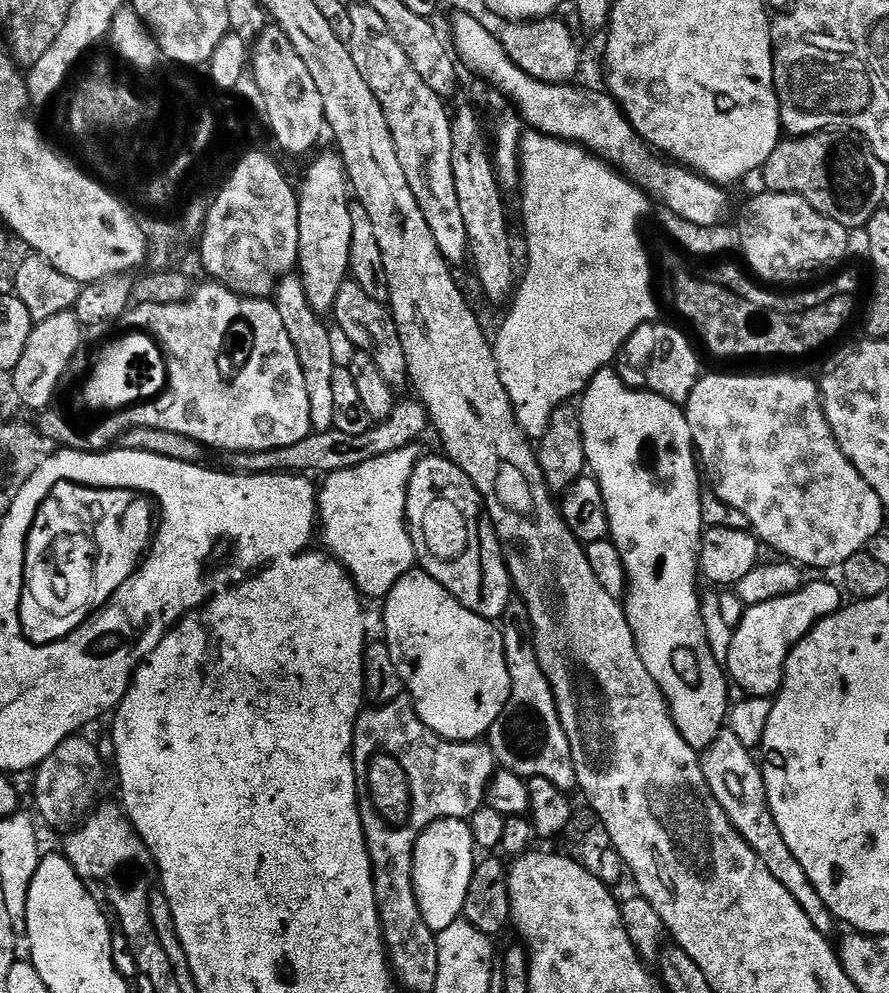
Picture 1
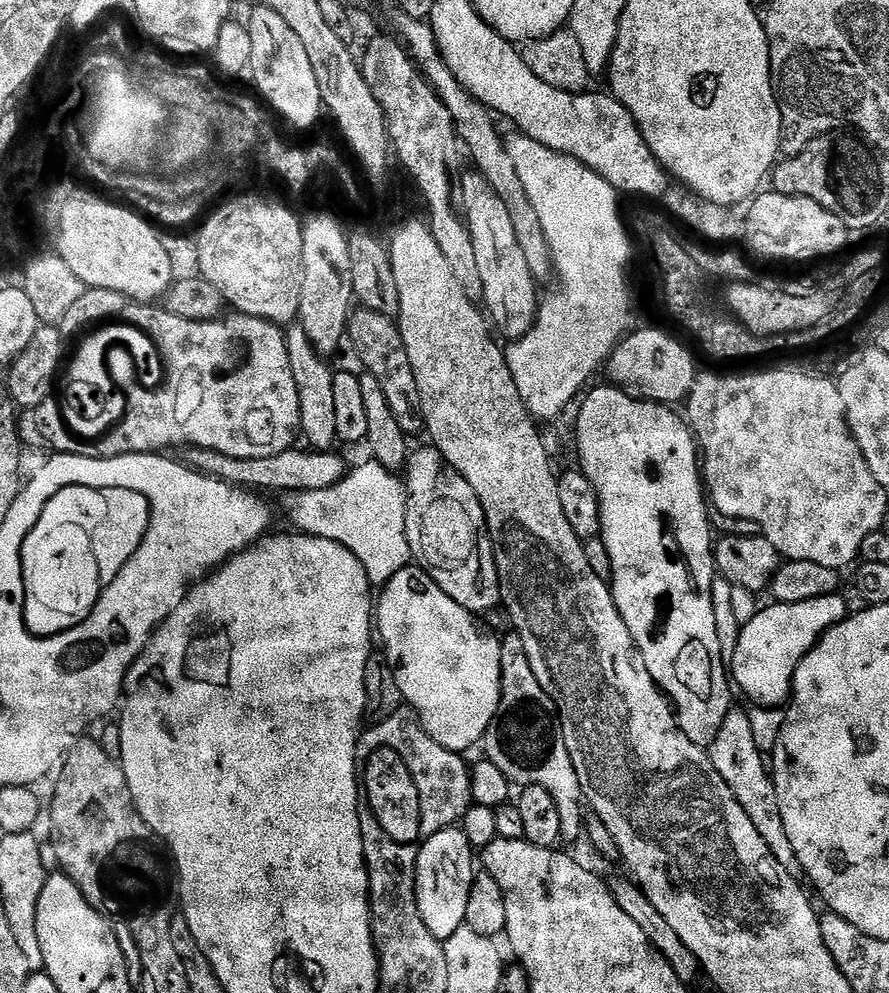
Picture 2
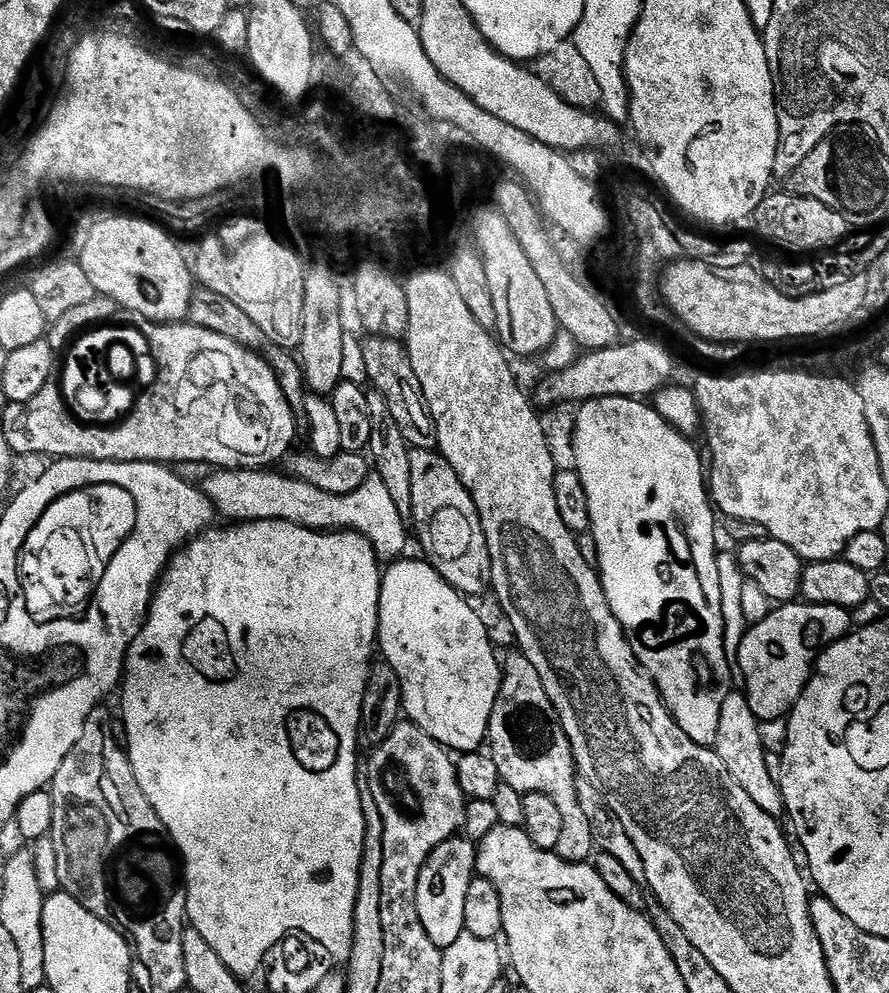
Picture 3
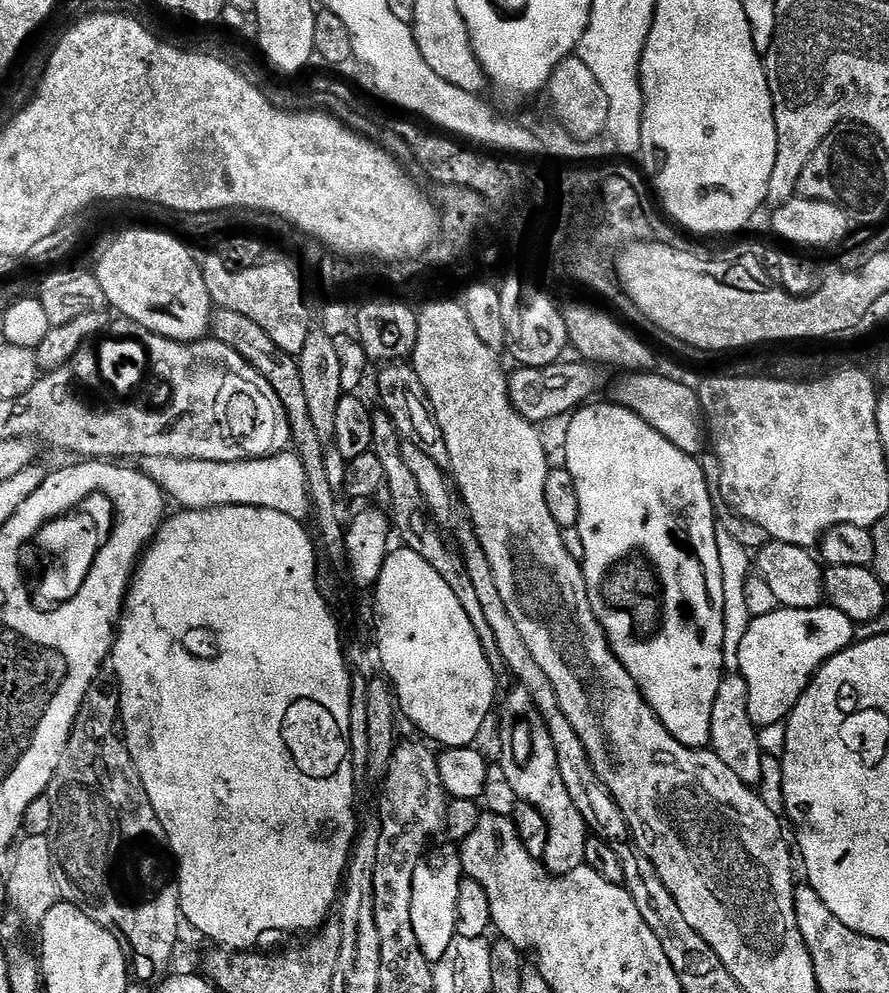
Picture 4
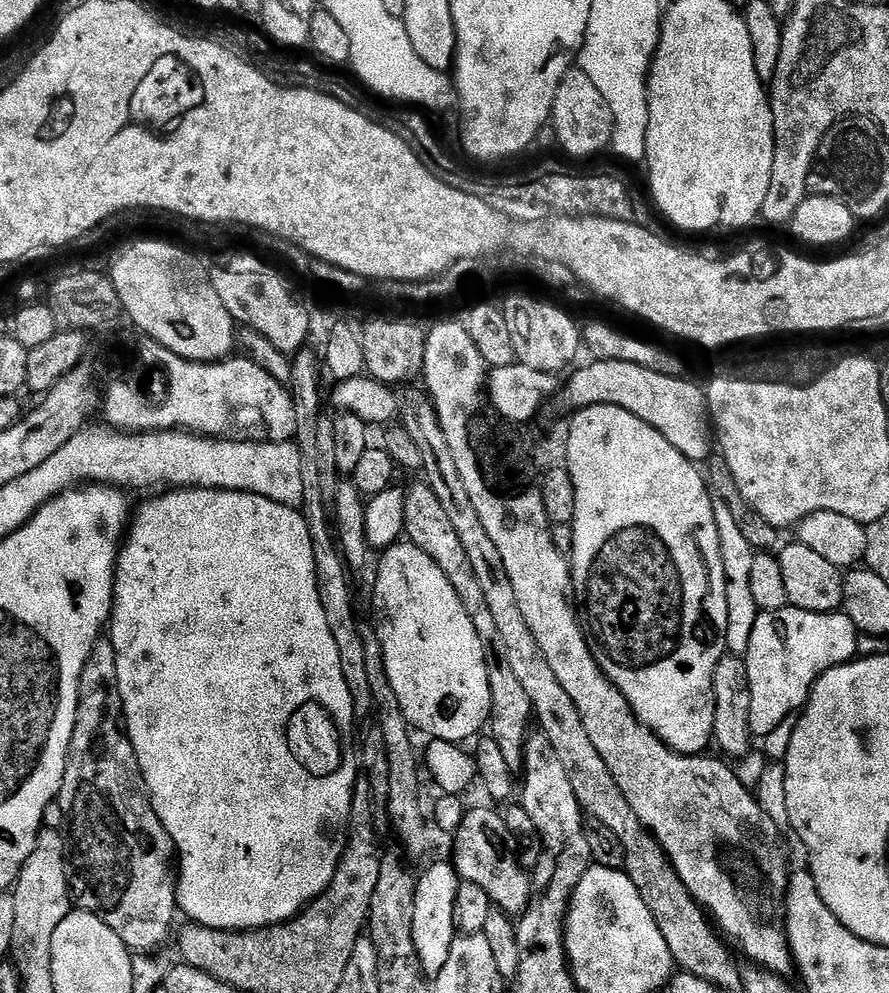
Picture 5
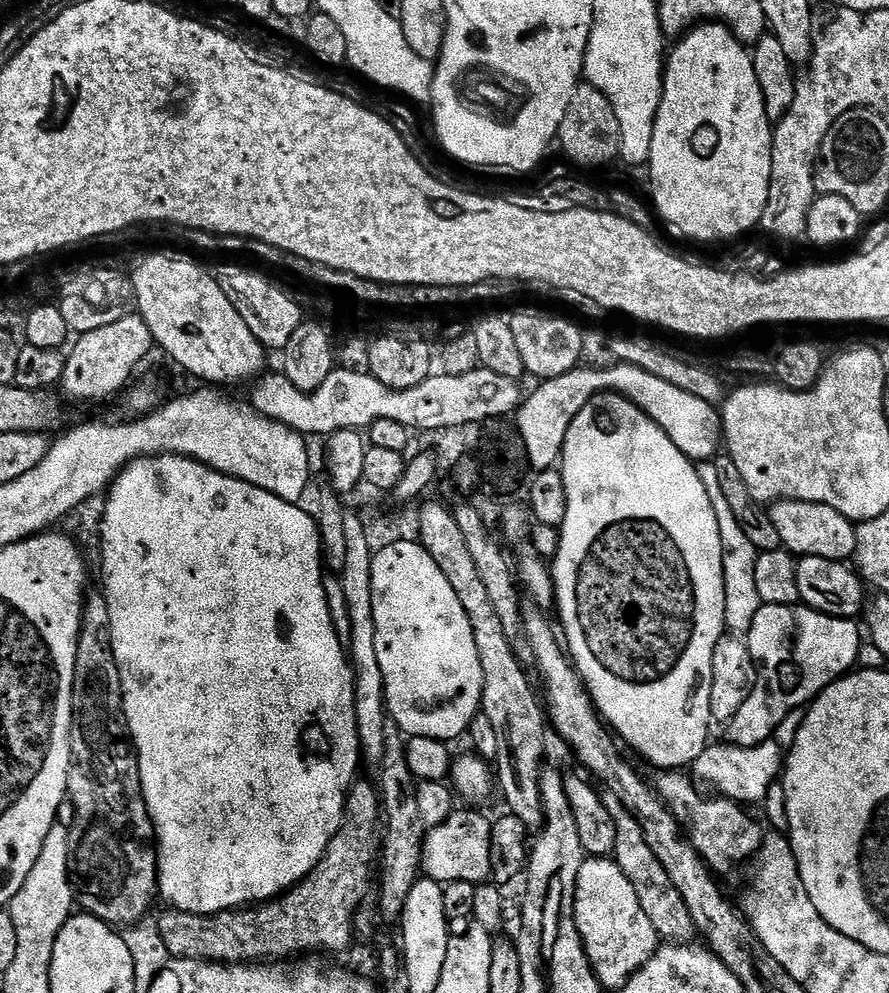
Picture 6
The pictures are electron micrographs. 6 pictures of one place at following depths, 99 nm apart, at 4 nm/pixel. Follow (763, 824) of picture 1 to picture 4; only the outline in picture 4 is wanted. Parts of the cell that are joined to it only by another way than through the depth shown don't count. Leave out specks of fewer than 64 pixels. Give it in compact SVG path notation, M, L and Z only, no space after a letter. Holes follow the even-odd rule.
M739 674L725 675L718 686L718 694L714 698L714 714L710 716L711 751L716 753L742 782L749 786L759 785L764 776L766 756L759 746L759 734L756 723L750 718L748 709L748 691L743 676Z

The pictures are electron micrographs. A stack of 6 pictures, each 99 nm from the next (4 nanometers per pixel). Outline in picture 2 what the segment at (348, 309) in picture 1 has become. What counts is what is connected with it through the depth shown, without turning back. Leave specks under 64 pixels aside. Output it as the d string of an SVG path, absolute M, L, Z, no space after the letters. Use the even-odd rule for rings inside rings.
M360 306L348 317L347 343L352 343L358 359L364 363L364 372L374 374L386 393L386 402L390 402L390 411L398 418L398 426L402 426L405 434L425 431L424 415L420 413L420 395L418 381L414 379L414 366L410 366L410 358L406 355L406 342L402 342L400 325L393 317L383 316L374 310Z

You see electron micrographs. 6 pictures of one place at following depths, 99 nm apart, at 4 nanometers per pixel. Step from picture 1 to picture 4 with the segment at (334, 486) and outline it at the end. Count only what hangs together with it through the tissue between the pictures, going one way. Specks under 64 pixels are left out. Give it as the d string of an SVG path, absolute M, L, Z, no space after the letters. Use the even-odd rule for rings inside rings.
M285 450L277 456L238 462L206 462L182 458L158 458L145 456L142 471L164 491L169 501L177 500L179 507L193 512L205 508L226 506L258 506L266 510L278 510L289 518L304 522L313 515L311 490L306 471L295 451Z

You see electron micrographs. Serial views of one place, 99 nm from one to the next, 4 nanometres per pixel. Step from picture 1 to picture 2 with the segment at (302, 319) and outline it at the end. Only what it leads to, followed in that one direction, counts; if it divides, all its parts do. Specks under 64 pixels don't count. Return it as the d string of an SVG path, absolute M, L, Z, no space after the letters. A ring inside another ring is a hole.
M299 326L287 329L284 341L290 358L290 374L294 374L294 386L298 386L298 406L302 436L308 439L307 447L317 452L327 452L337 447L337 416L334 407L334 368L316 351L306 330Z

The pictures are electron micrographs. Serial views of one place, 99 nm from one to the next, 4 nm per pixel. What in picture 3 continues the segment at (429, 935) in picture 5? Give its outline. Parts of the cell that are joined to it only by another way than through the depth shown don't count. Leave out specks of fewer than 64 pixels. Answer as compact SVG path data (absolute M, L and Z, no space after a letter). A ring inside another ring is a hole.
M453 838L442 842L428 855L426 866L420 869L418 898L418 918L430 934L430 942L441 950L449 948L464 933L466 914L466 889L470 887L476 872L477 845L467 838Z

